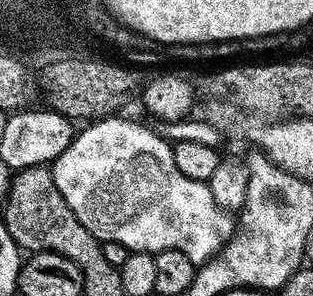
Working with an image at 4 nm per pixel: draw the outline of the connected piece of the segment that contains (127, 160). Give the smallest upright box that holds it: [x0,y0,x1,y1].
[53,116,237,267]

